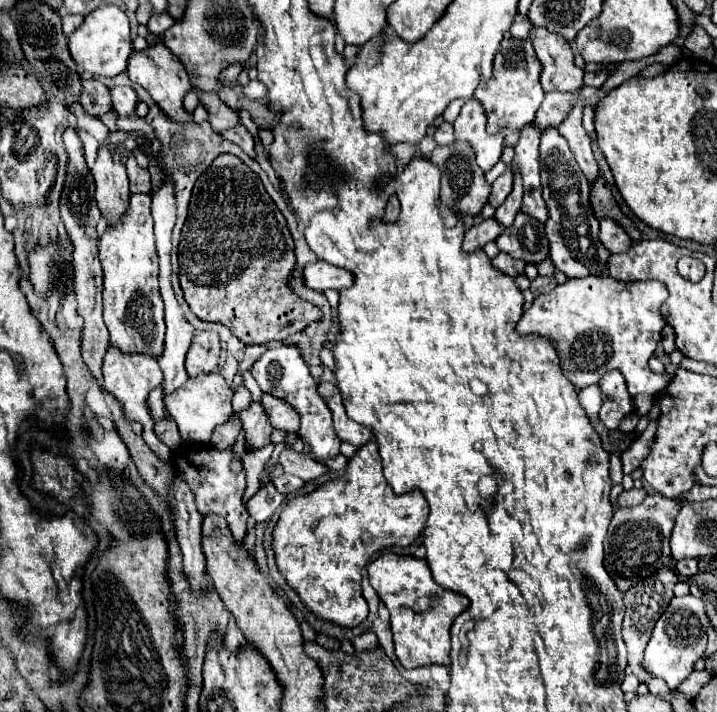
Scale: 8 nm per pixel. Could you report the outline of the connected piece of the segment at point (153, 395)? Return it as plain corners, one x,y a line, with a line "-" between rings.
161,385
150,392
148,401
150,415
154,423
161,421
165,417

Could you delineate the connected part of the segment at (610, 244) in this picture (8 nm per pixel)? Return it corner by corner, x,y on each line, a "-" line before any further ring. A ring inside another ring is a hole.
601,220
601,232
599,232
599,236
601,236
601,242
605,244
605,248
611,254
625,252
633,244
631,238
627,236
627,232
619,224
613,224
613,220

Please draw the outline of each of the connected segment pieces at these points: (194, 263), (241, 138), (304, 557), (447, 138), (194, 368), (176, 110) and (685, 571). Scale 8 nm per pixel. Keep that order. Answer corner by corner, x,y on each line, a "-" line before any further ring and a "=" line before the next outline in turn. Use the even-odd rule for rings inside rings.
221,154
213,166
199,176
189,202
189,214
181,230
179,242
179,284
191,312
203,322
219,322
227,326
243,344
265,344
271,340
287,340
303,332
309,324
317,324
323,312
301,300
289,284
295,270
293,238
281,210
265,192
263,182
237,156
=
239,126
239,128
231,128
227,132
223,132
223,138
231,140
233,144
237,144
241,150
245,150
247,156
251,156
251,160
257,162
257,152
255,152
255,144
253,144
253,138
251,134
247,132
245,126
=
374,441
358,448
345,472
346,475
327,481
313,493
287,502
273,530
273,552
277,570
281,570
283,576
291,576
287,582
309,612
341,628
355,628
367,618
367,602
361,594
361,570
377,552
391,546
413,544
425,526
429,508
420,490
393,494
383,475
382,459
=
443,122
443,124
435,130
433,138
435,138
435,142
437,142
439,146
449,146
449,144
455,140
455,138
453,138
453,126
451,126
449,122
=
197,332
187,352
185,368
189,378
205,372
213,372
219,362
219,336
215,332
=
155,44
143,52
133,52
129,58
127,76
131,78
131,82
141,84
151,94
155,104
165,112
165,116
169,116
169,120
177,120
177,122
193,120
193,114
189,114
183,106
183,98
191,90
189,76
185,72
185,66
181,64
181,60
165,44
=
689,558
687,562
685,562
685,560
677,560
677,562
675,562
675,568
677,568
677,572
683,574
683,576
695,576
697,570
699,570
697,564
699,564
699,560
693,560
693,558

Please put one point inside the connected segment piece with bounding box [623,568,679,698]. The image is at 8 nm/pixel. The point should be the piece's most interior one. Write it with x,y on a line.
647,599

